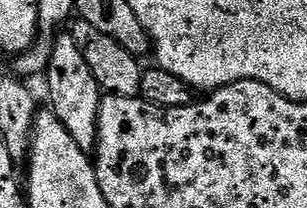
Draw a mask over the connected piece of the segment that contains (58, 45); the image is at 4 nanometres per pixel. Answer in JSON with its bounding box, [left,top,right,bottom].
[45,32,103,152]

